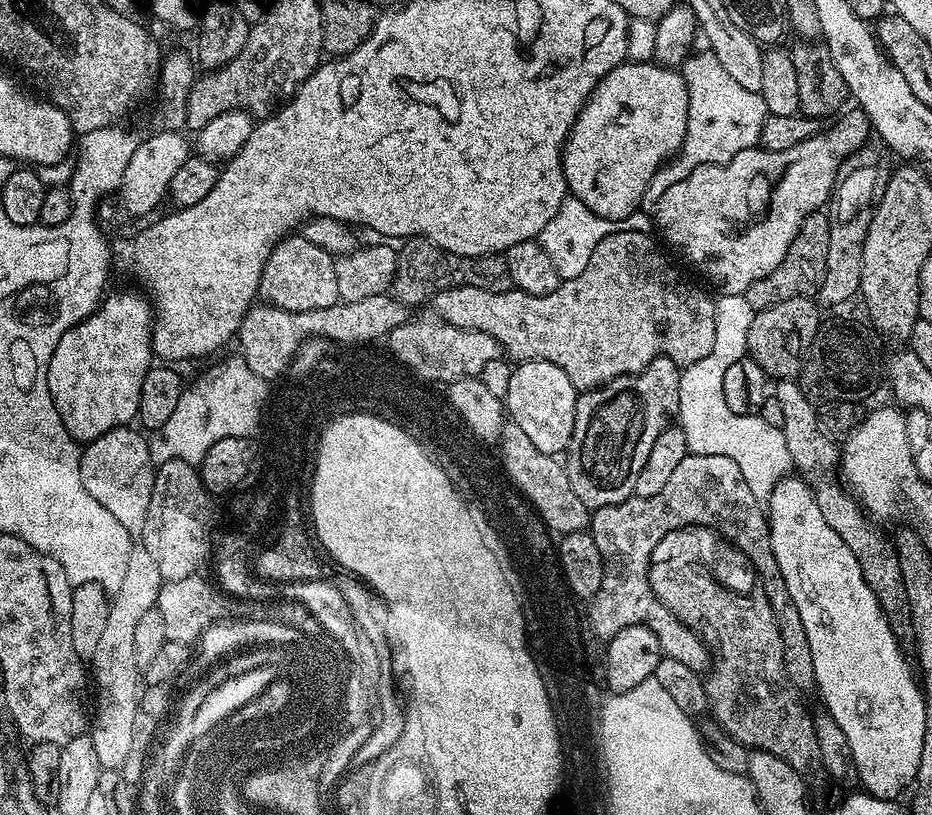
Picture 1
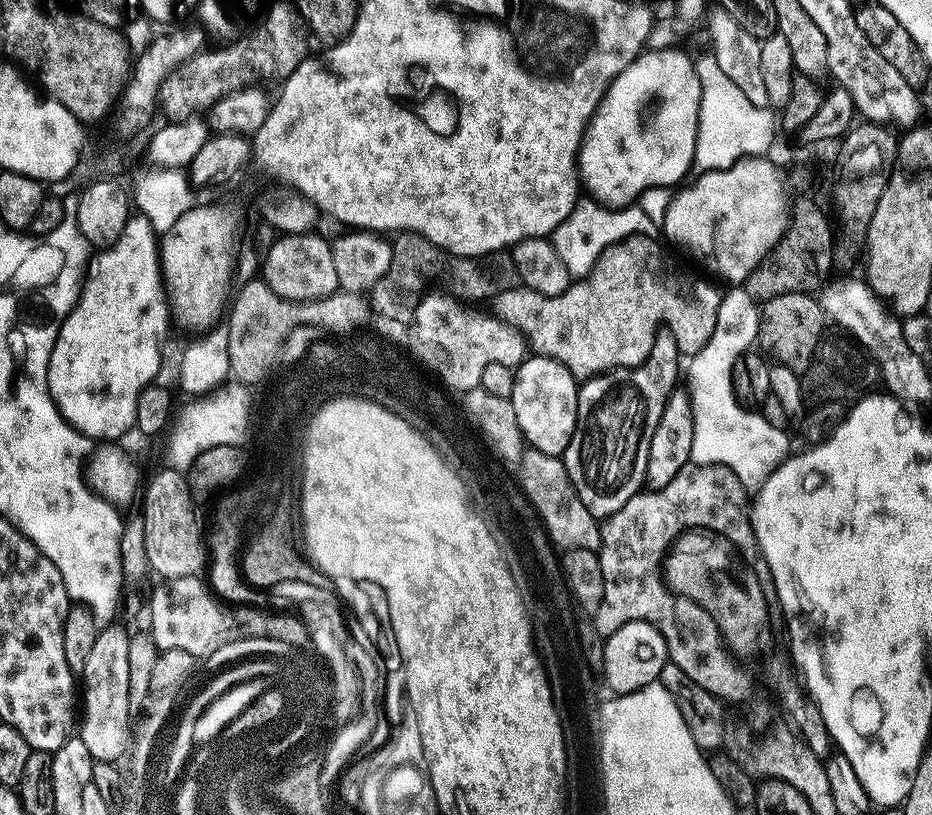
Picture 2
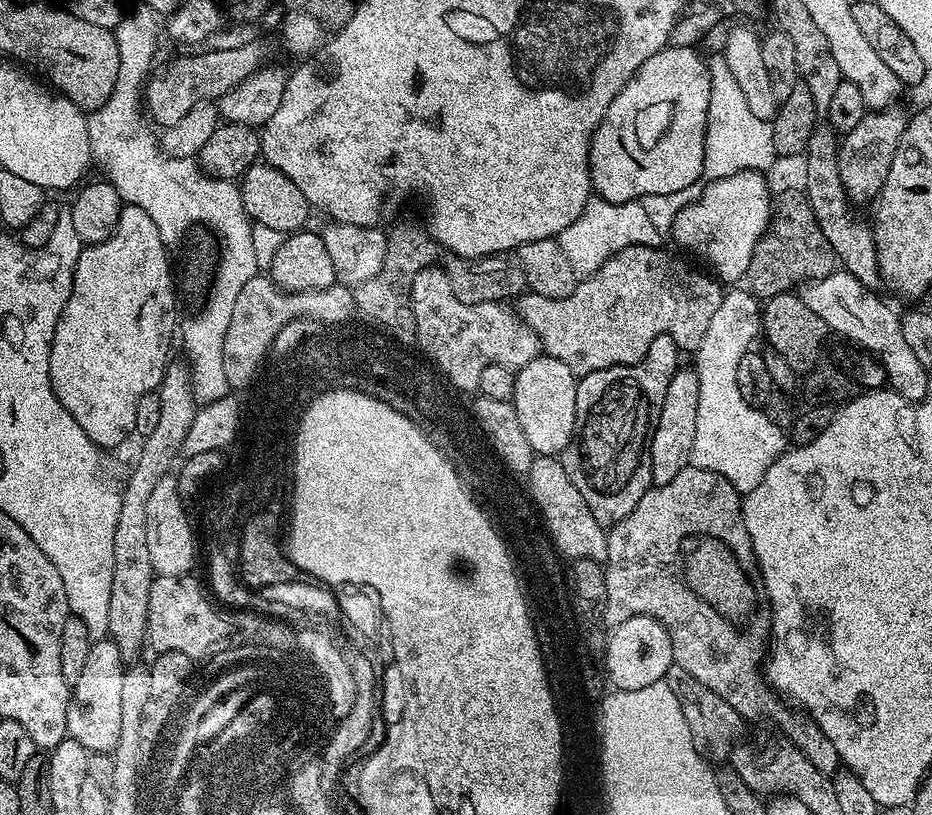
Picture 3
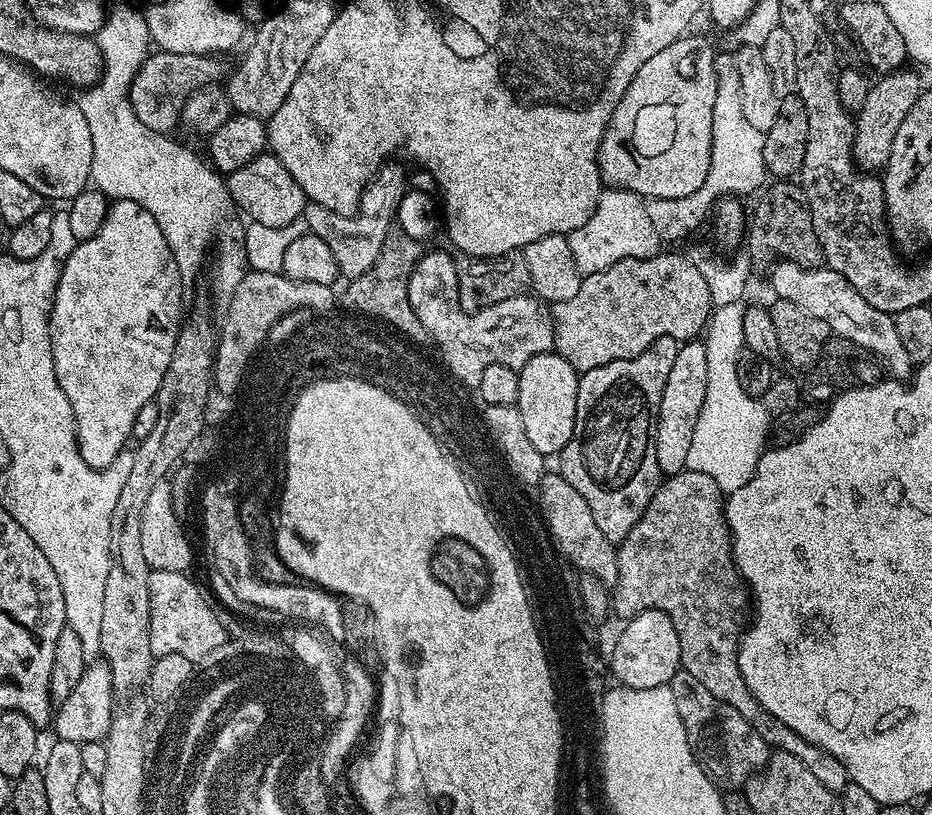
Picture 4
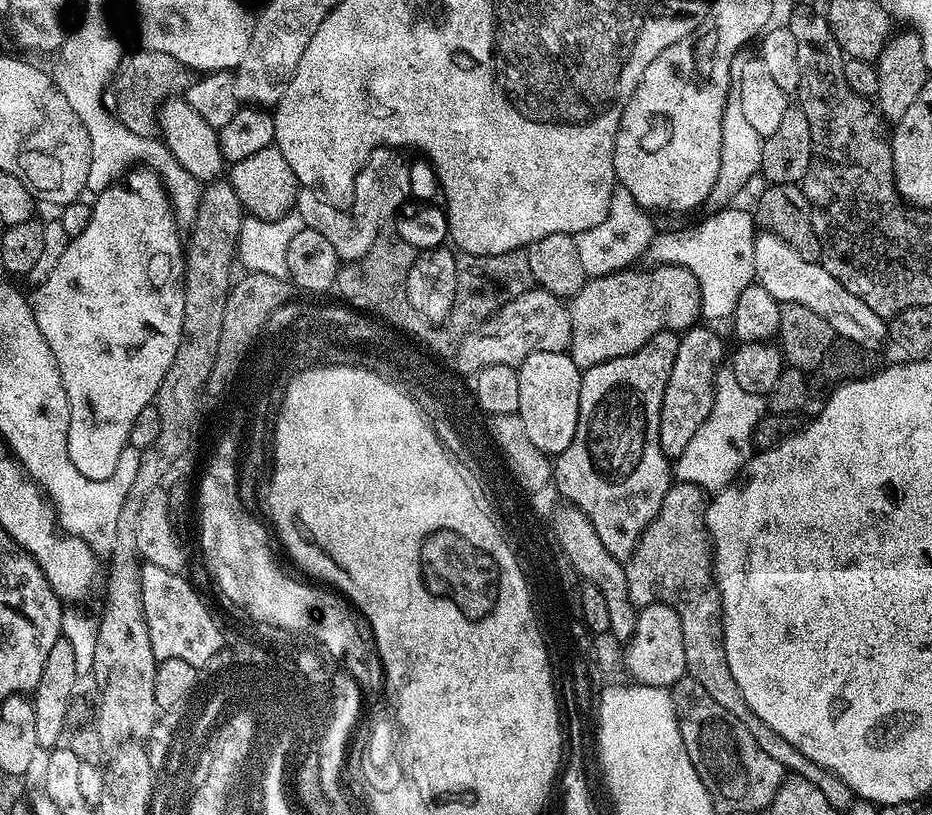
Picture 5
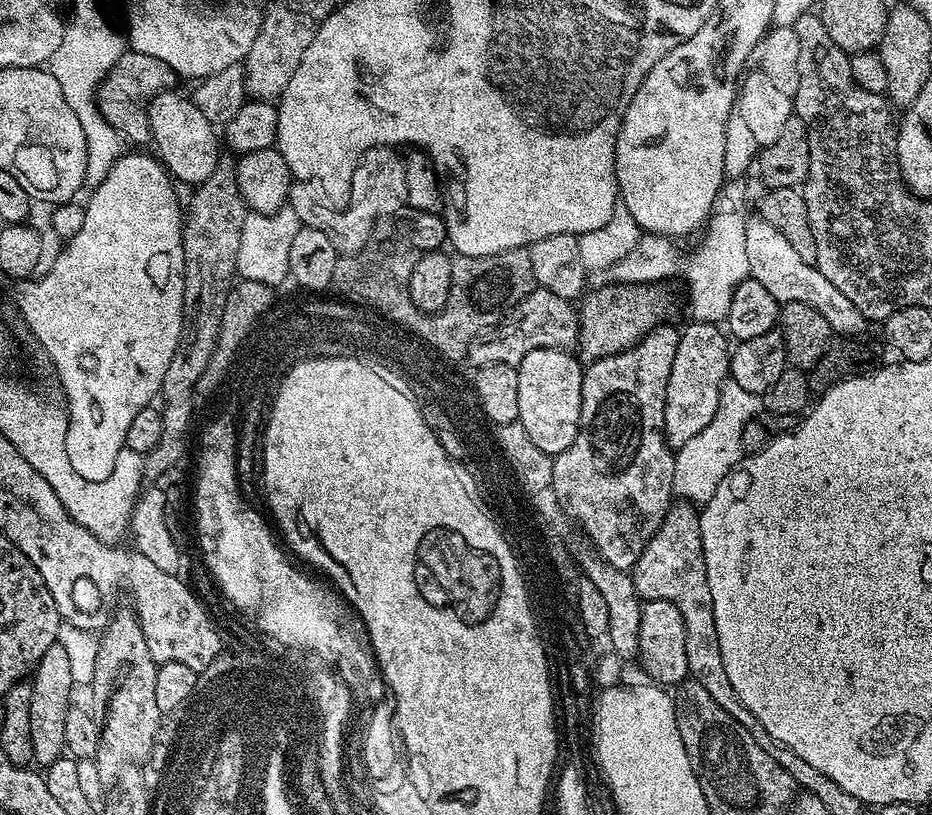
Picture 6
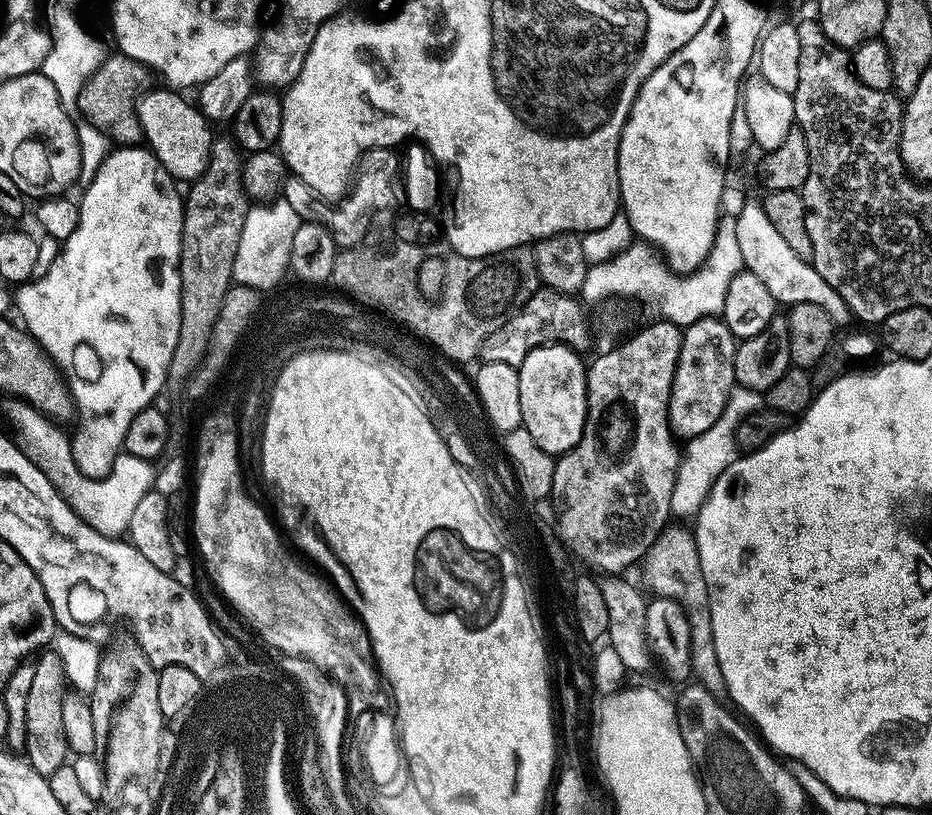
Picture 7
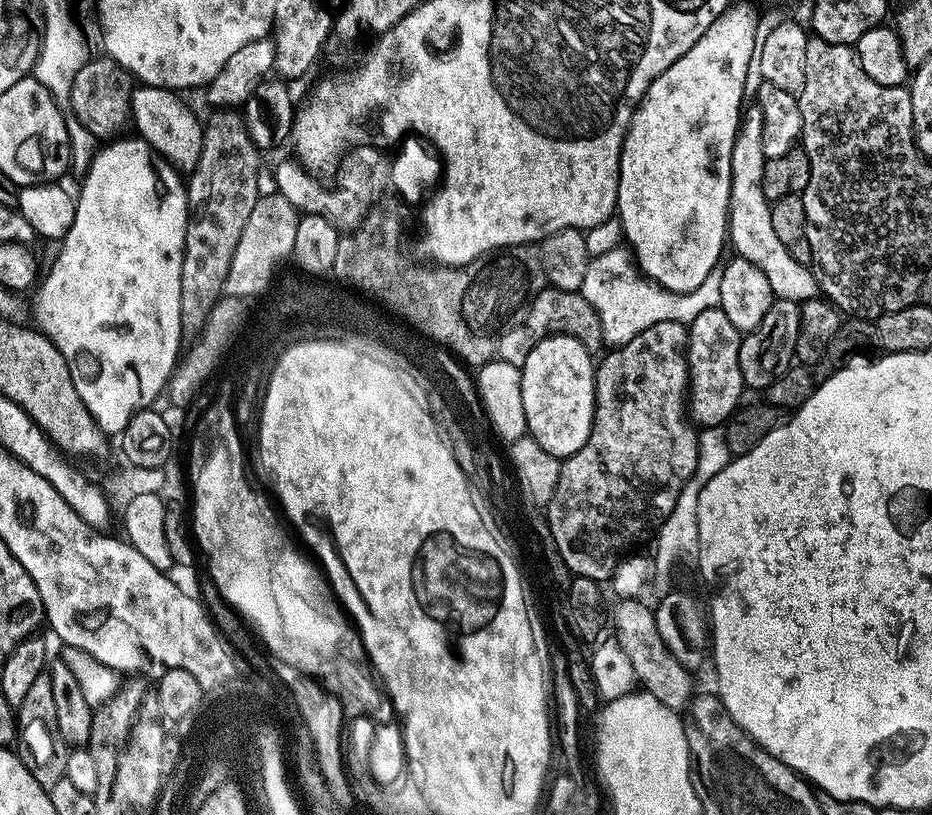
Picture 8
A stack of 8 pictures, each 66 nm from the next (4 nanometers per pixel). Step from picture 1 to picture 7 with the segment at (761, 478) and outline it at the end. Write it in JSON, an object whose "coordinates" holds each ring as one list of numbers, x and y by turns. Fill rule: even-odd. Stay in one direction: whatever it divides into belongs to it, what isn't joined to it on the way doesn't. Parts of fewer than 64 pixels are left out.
{"coordinates":[[749,388,734,390,731,395,728,396,728,402,720,415,720,420,714,422,714,426,710,426,710,430,702,430,702,434,691,437,691,439,683,445,678,478,674,482,674,494,677,498,682,498,682,500,685,495,684,500,688,503,689,513,695,514,699,512,704,504,705,498,710,494,714,482,722,474,722,470,729,468,729,466,738,459,736,428,750,415,751,412,761,411,761,400,761,393,750,390],[736,404,740,404,740,408,736,408],[703,444,705,444,705,458,708,460,716,460,716,465,714,465,713,468,700,468,697,472,692,472,696,468,696,459,700,456,700,447,702,447]]}

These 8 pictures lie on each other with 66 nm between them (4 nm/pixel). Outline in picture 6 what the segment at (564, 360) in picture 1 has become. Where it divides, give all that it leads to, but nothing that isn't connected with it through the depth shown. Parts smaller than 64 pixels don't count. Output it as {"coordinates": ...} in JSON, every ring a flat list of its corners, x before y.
{"coordinates":[[659,283,606,284,605,288,593,287,578,304,580,317,578,356,585,365,632,348,647,332,660,327,667,317,664,315,668,312,668,296,659,288,661,286]]}

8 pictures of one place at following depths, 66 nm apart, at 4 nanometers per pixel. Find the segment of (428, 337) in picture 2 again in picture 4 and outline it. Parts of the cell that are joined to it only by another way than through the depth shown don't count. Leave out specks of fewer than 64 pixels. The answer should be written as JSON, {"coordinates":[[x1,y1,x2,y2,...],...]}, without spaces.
{"coordinates":[[425,251,410,274,409,284,412,307,437,335,448,359,447,371,455,380,465,386,475,386,486,366,501,364,519,370,530,358,553,351,556,331,551,311,531,294,506,298,506,302,497,302,477,312,464,311,458,298,456,261,453,253,448,252]]}

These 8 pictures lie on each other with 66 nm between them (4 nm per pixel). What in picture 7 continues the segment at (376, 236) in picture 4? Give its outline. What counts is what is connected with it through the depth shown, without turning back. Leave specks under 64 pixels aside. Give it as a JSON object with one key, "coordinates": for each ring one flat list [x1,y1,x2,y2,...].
{"coordinates":[[371,148,364,153,354,169,356,181,353,182,352,188,350,184,350,191,337,204,317,196,306,182,295,178,288,178,288,181,282,184,282,198,290,204,291,209,297,211,301,221,321,224,327,232,332,233,340,248,349,248,368,233,374,223,374,217,388,210,395,202,396,194,398,198,398,177,402,172,402,160,394,153,392,148]]}

